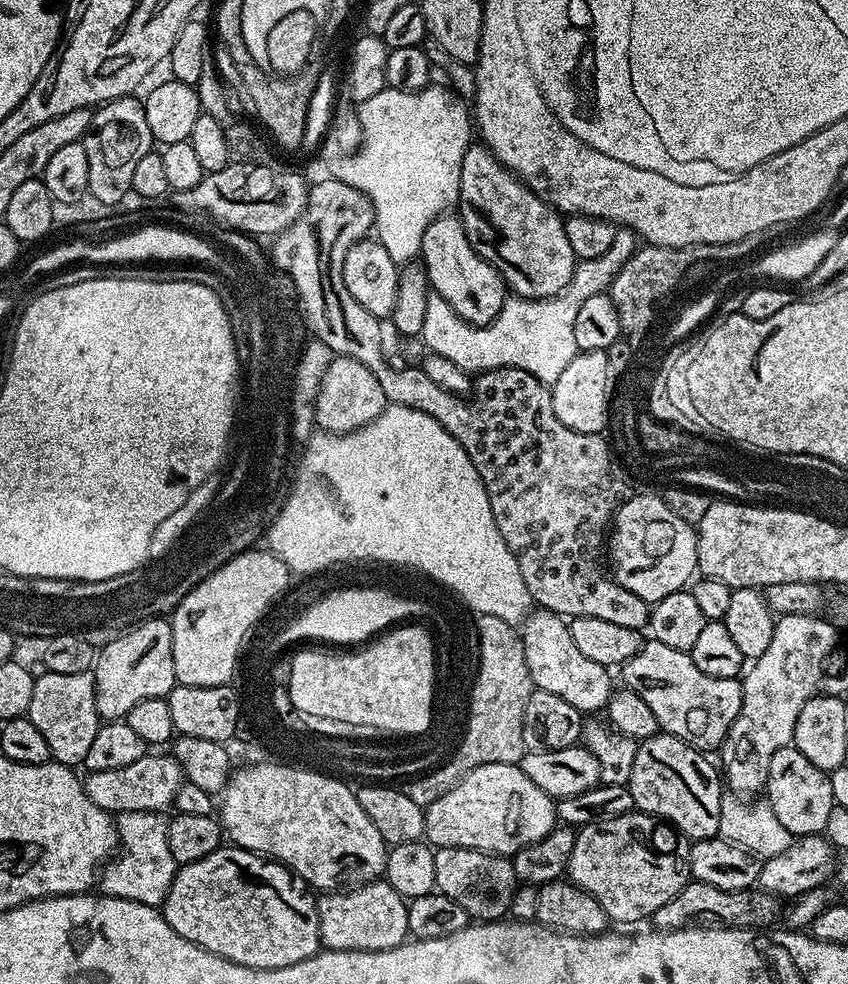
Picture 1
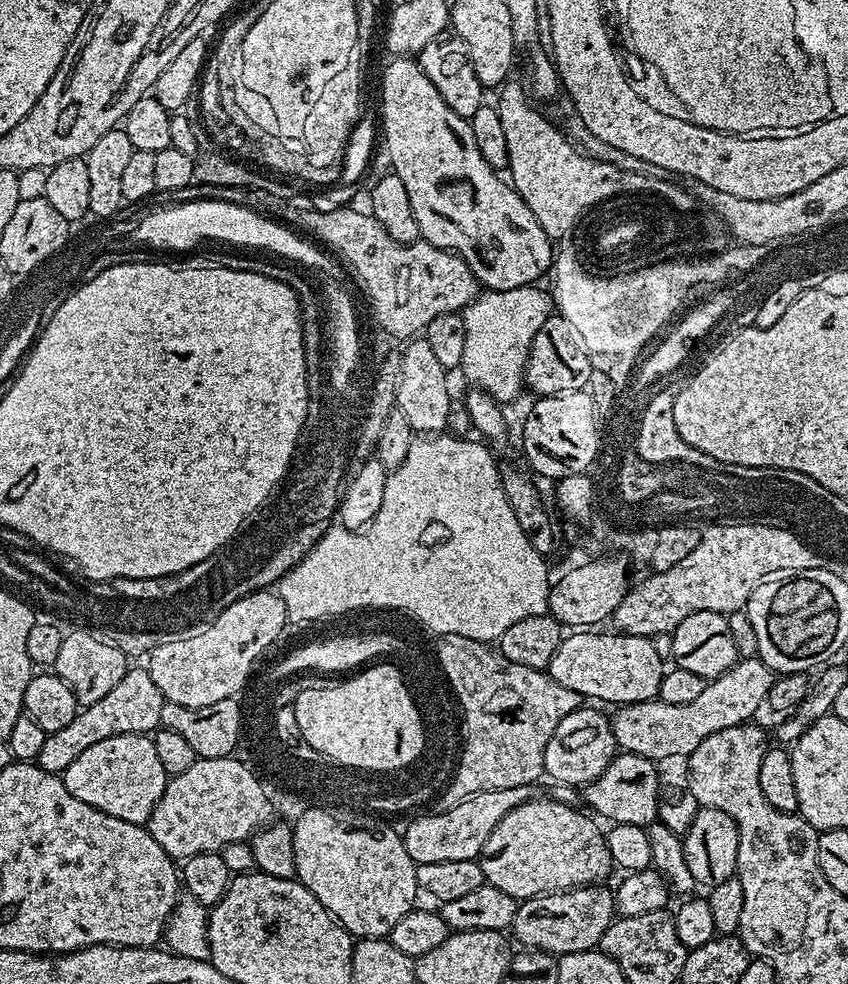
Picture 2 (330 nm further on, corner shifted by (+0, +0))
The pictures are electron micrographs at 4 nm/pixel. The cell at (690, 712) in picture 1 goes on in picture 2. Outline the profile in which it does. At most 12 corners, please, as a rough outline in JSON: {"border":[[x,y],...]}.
{"border":[[576,630],[546,669],[581,698],[657,699],[666,664],[646,636]]}

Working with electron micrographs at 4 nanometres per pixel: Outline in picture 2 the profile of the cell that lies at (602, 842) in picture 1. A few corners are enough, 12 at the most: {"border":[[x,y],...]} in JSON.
{"border":[[585,883],[519,901],[510,929],[557,958],[597,947],[613,889]]}

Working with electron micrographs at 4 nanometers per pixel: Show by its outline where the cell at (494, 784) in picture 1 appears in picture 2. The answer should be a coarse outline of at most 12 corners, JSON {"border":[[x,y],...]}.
{"border":[[551,798],[510,810],[482,853],[519,901],[614,868],[591,815]]}

